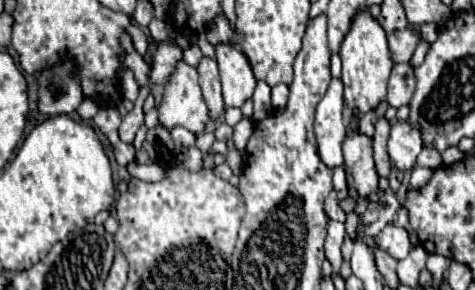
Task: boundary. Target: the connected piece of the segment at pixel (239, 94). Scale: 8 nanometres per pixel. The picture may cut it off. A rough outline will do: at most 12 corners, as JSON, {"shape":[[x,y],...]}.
{"shape":[[217,45],[225,107],[243,107],[257,83],[241,49]]}

